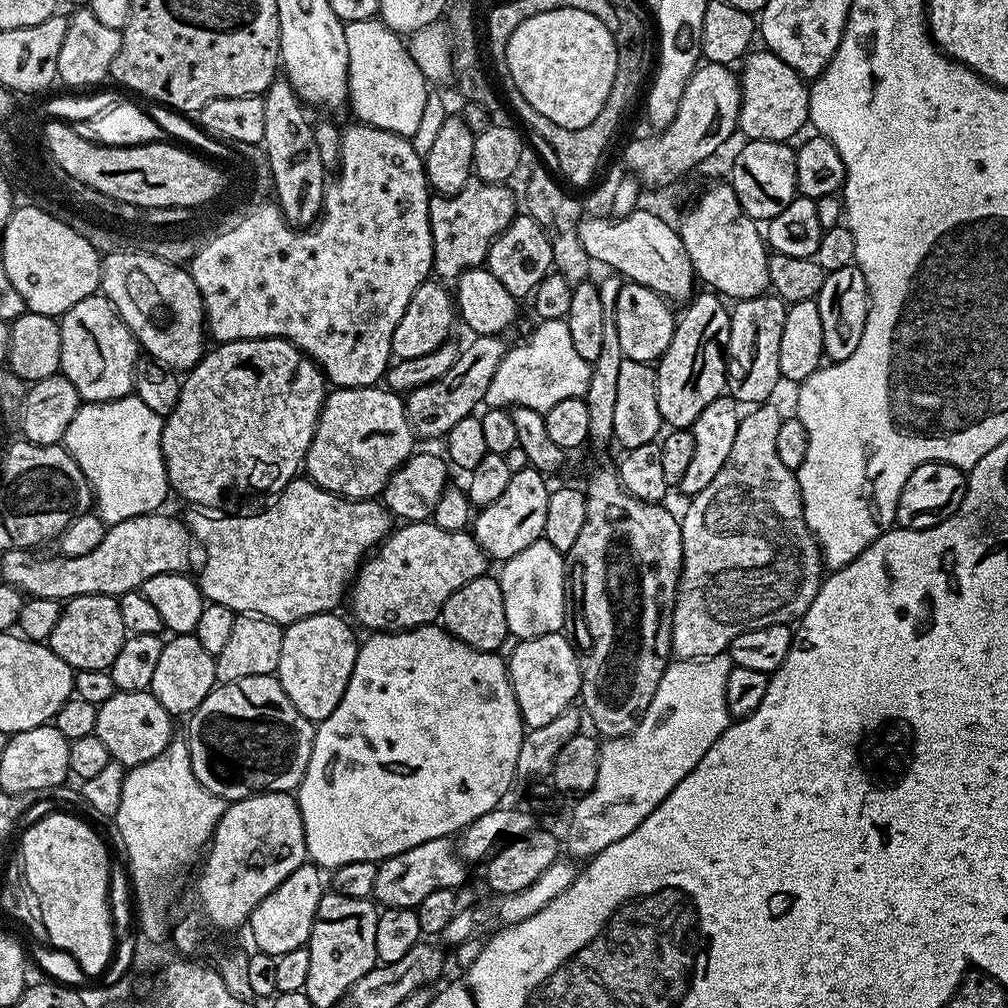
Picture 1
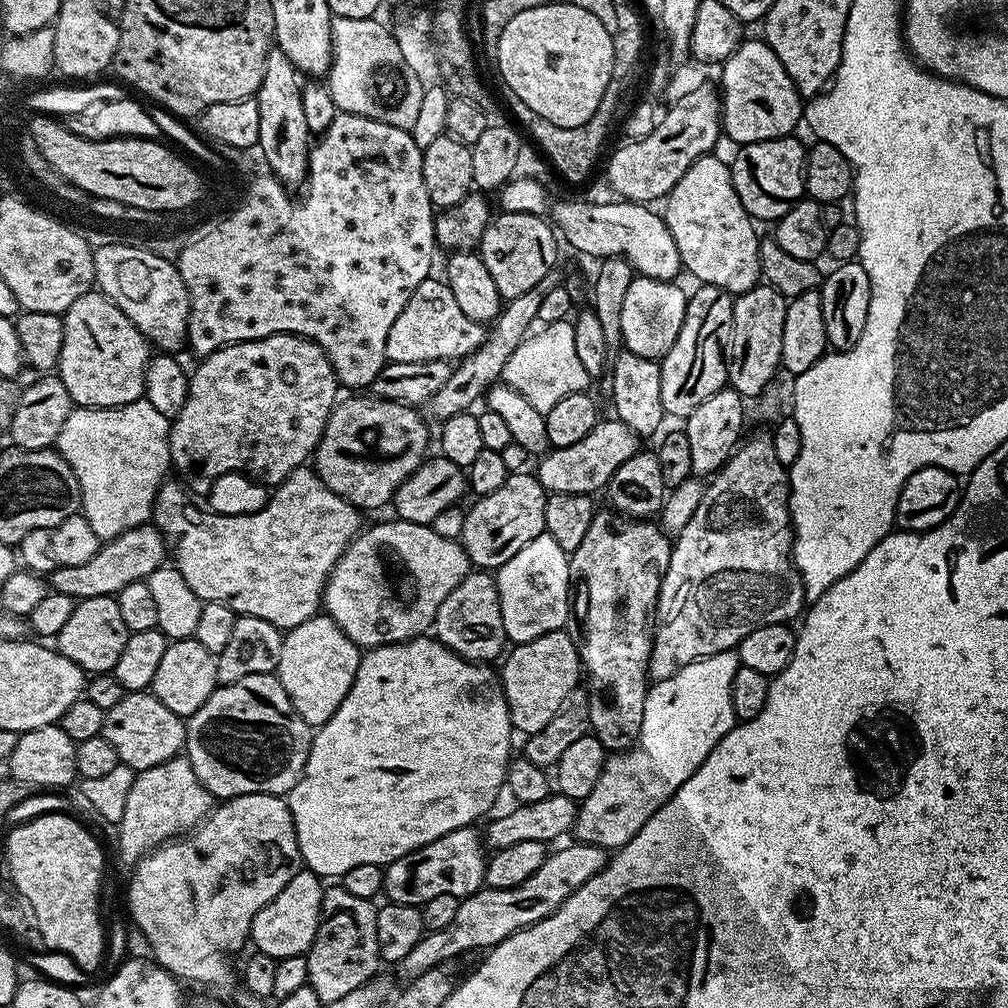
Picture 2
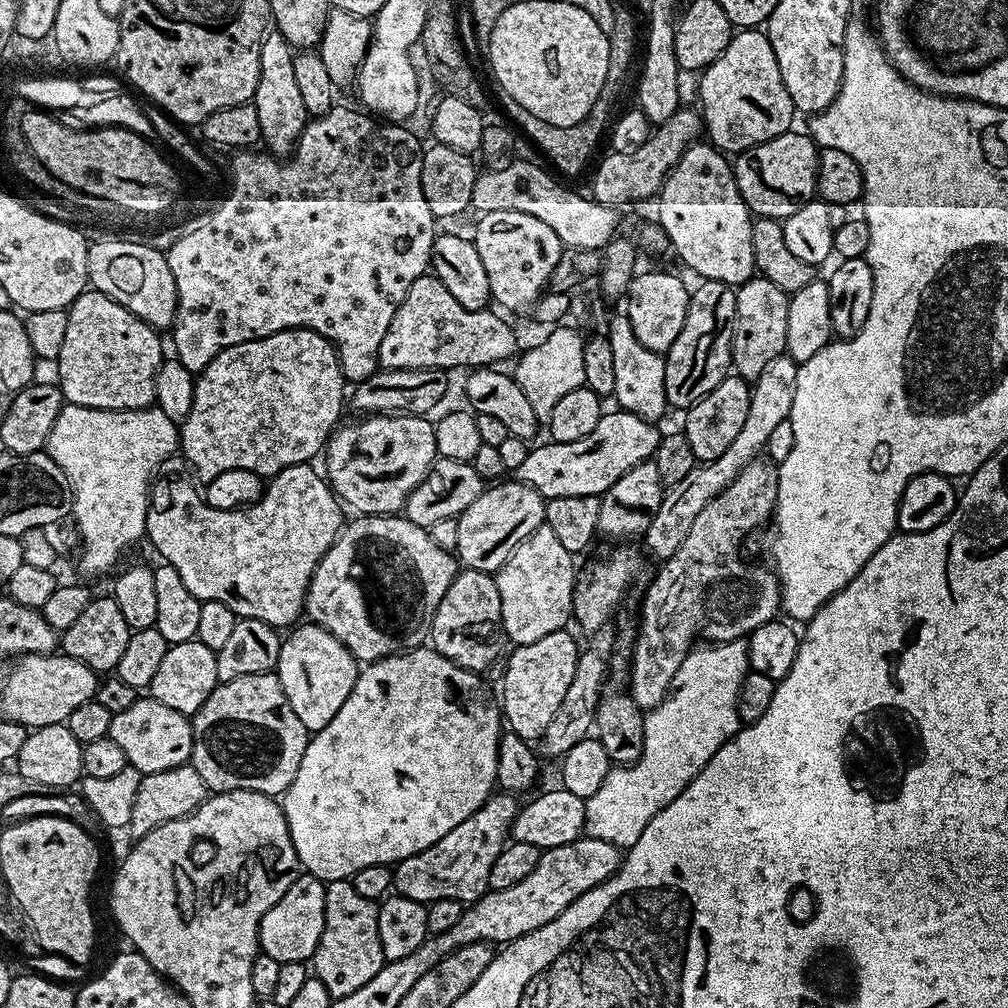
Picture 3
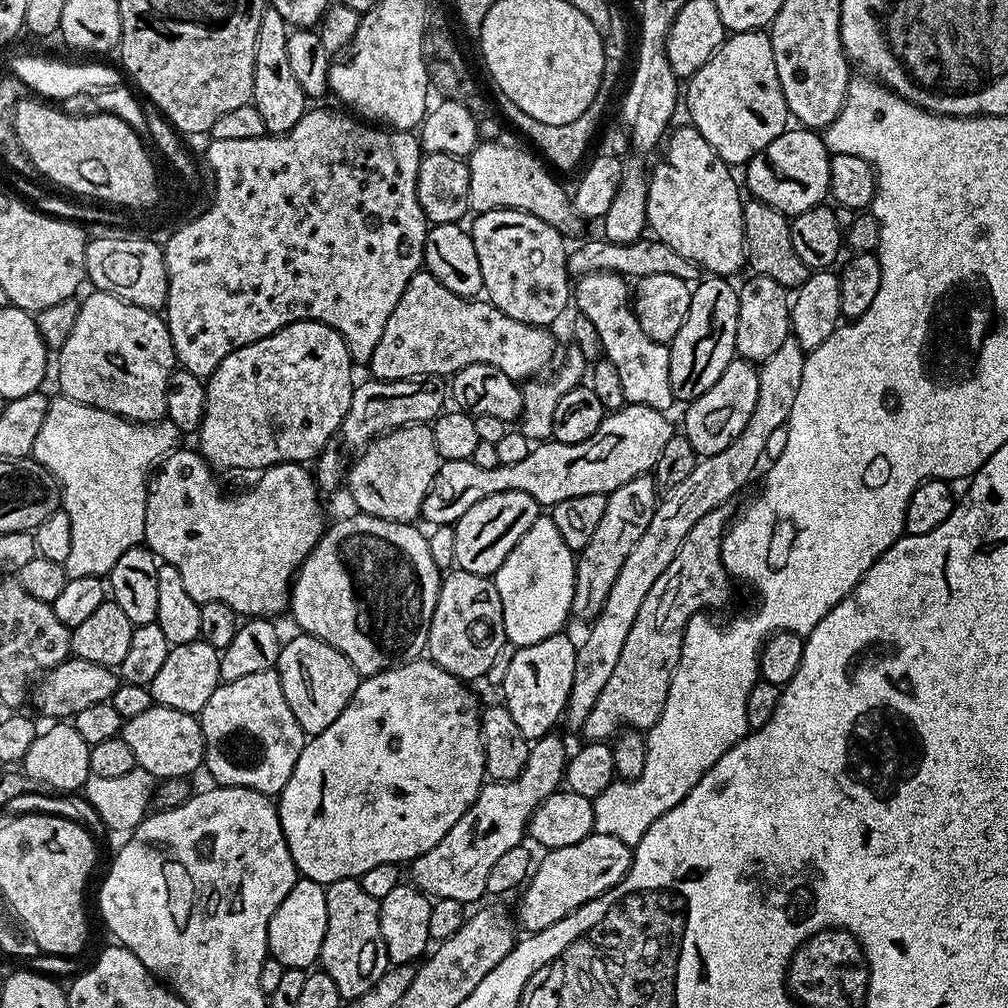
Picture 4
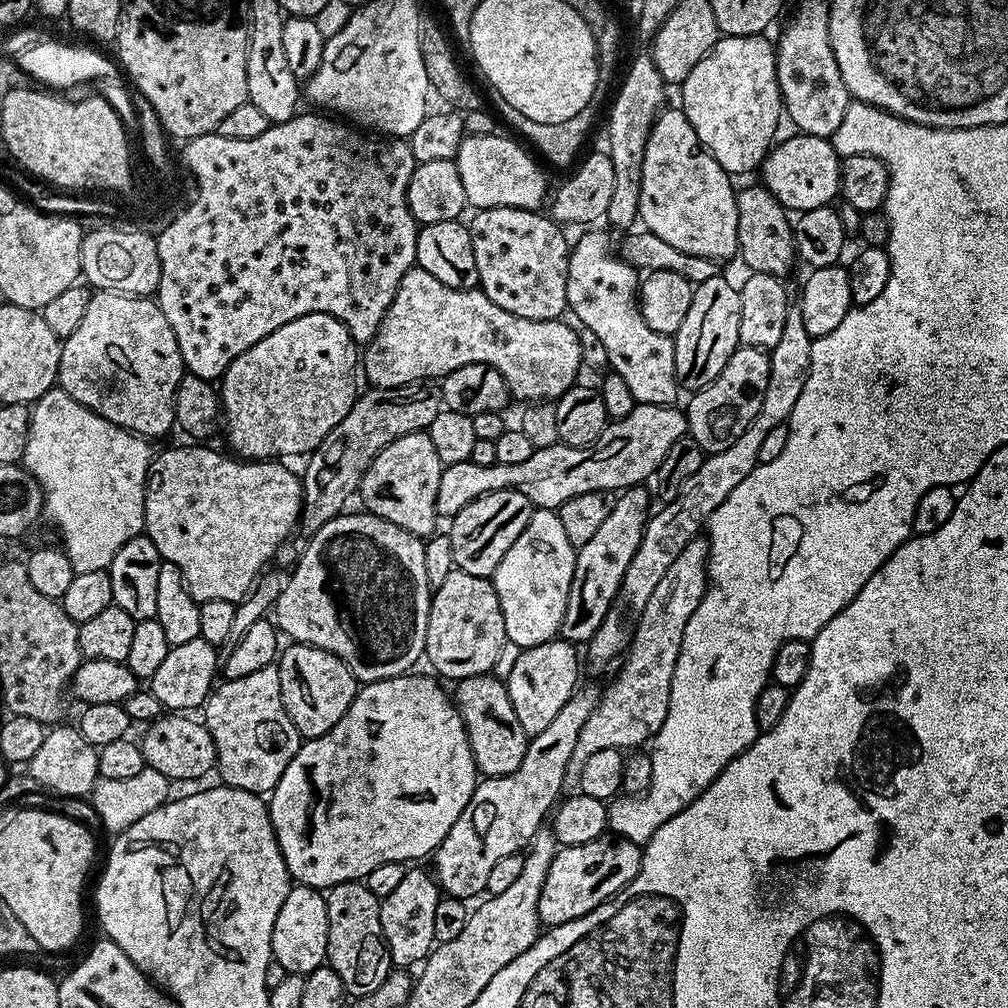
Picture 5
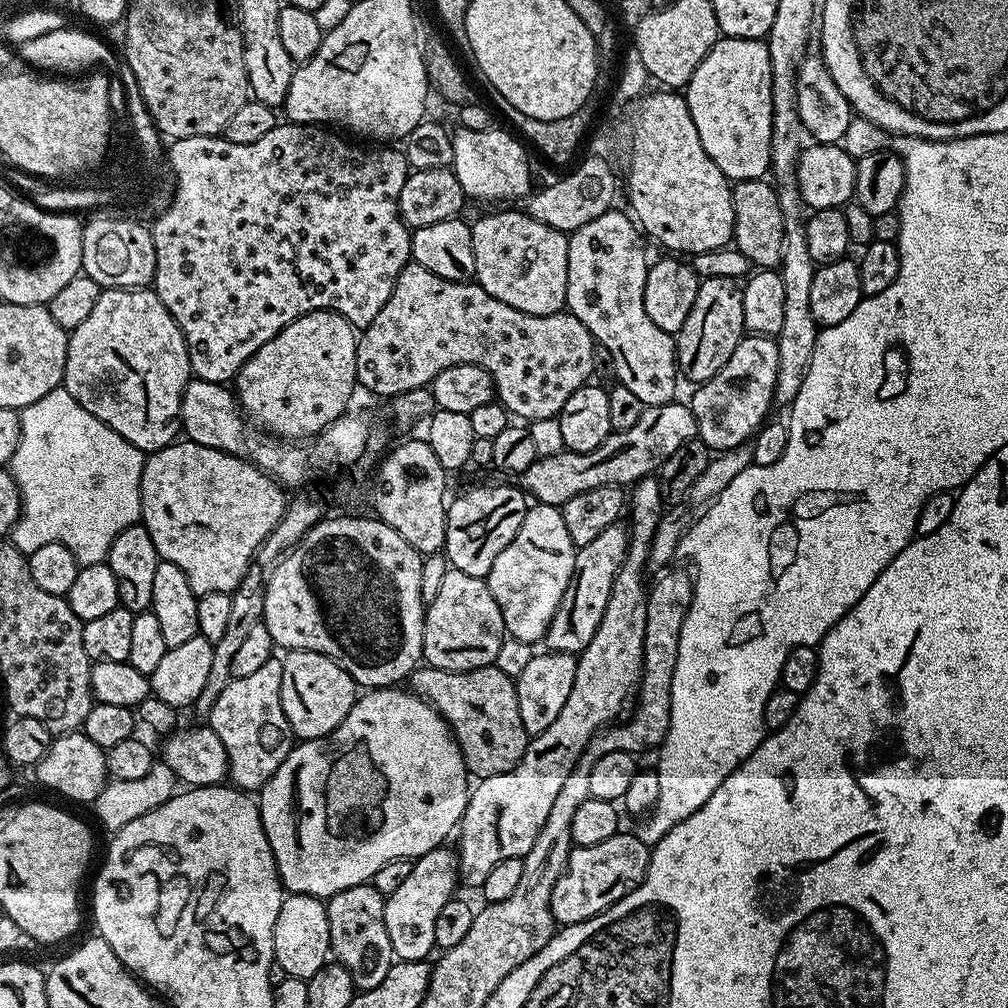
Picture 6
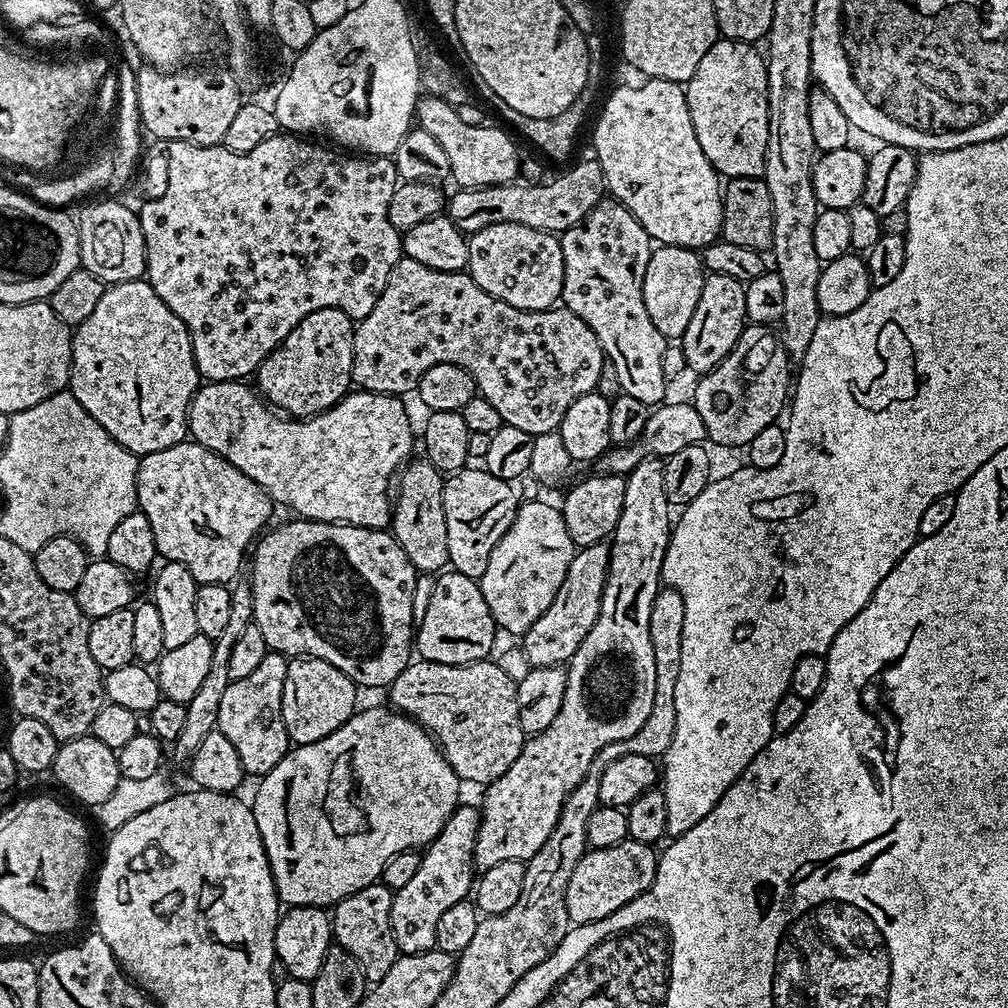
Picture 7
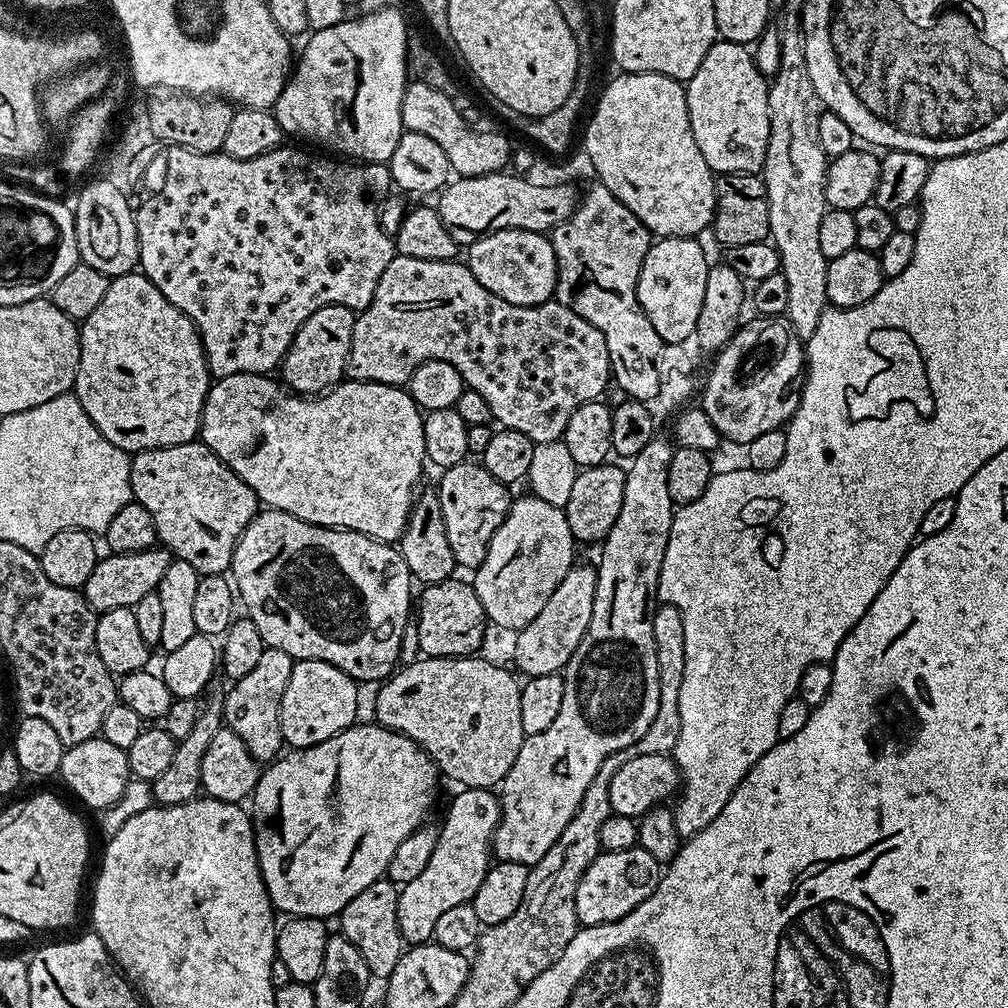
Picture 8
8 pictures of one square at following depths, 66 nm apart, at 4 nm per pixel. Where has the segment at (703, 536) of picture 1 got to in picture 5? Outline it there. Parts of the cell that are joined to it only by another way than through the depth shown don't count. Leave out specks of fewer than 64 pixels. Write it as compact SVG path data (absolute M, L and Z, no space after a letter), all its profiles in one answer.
M693 538L682 554L674 558L654 594L650 594L650 602L646 602L638 614L637 620L640 621L635 621L632 639L622 656L624 665L620 673L612 685L599 695L596 708L590 718L586 718L586 726L582 726L578 734L578 742L574 742L574 754L570 754L564 775L565 785L579 785L582 766L586 766L586 761L593 754L615 748L639 749L662 730L662 722L666 722L666 714L670 710L670 686L682 646L682 634L686 634L686 622L690 622L690 614L698 610L698 602L702 602L710 587L707 562L707 539Z

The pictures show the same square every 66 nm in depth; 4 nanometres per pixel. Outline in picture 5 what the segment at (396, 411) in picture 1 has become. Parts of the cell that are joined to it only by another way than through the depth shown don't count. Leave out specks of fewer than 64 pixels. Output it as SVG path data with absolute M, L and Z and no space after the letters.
M427 431L411 432L390 442L372 460L360 478L359 499L364 499L363 507L372 515L386 518L386 522L394 522L394 526L402 526L410 534L427 538L437 531L436 499L441 467Z

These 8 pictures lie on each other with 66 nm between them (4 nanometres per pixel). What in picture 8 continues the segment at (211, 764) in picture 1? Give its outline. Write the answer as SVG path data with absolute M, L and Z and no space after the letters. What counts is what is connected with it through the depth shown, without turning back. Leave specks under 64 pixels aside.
M265 648L258 666L254 666L254 670L246 674L246 678L235 681L224 697L223 723L234 730L234 734L238 734L242 742L246 742L246 750L250 750L257 762L275 761L285 747L280 725L280 707L286 682L290 682L293 663L292 656L286 654L286 650Z

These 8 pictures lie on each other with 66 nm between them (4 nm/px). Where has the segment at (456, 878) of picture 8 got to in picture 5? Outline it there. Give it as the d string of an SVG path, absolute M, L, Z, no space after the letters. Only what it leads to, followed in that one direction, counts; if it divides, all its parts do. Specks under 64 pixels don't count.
M420 866L407 869L397 888L380 902L382 934L388 947L393 965L400 970L408 970L428 959L428 953L436 944L434 938L434 910L442 899L442 889L436 883L431 871L423 872Z

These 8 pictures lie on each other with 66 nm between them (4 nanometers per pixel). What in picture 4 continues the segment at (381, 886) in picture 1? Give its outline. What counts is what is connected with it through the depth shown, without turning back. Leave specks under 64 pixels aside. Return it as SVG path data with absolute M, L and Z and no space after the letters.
M556 734L543 736L542 739L535 741L528 750L528 765L524 767L522 774L518 774L518 778L492 780L485 783L484 787L480 789L478 798L468 807L466 814L462 814L462 818L458 818L456 825L436 845L430 850L426 850L426 854L411 861L411 883L415 884L421 892L426 893L429 898L438 900L454 898L465 906L471 905L471 900L478 899L480 895L483 897L488 890L486 878L490 878L490 869L494 867L494 862L498 862L498 858L502 858L502 854L506 854L506 850L522 843L530 818L537 806L561 787L566 776L569 755L569 749L564 749L563 742L556 737Z

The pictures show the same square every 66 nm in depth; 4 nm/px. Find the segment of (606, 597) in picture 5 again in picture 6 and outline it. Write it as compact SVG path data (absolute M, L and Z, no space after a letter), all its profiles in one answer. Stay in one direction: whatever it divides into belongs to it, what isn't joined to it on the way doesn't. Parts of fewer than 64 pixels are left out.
M617 522L606 526L606 530L602 530L594 542L586 542L586 546L577 548L574 574L544 635L543 643L547 651L579 654L586 646L590 646L590 638L594 638L602 622L602 614L606 614L606 602L610 602L614 578L628 553L629 529L622 525L623 523Z

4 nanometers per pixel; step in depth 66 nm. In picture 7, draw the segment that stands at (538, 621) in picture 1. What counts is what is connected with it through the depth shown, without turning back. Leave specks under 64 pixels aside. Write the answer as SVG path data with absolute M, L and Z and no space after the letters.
M540 500L521 503L510 530L494 546L486 562L486 574L478 581L497 629L505 628L510 635L523 637L542 618L546 606L554 602L554 594L558 594L558 586L562 586L562 578L570 570L573 555L574 545L560 508L551 508Z

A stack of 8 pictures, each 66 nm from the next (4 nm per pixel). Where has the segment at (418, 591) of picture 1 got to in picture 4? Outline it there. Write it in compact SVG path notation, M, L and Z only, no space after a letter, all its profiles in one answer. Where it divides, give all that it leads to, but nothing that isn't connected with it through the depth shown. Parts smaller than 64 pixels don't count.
M355 514L340 520L337 524L329 523L320 535L320 540L314 546L312 553L304 559L300 565L300 571L296 573L290 585L290 613L296 619L296 624L301 633L317 636L322 642L334 646L354 666L354 670L360 673L361 677L373 676L387 668L394 668L397 664L404 664L408 660L415 660L425 655L428 646L428 631L434 614L434 606L438 602L440 593L440 581L442 569L434 562L434 554L430 554L427 535L419 532L415 523L403 524L397 520L383 520L377 516L366 516Z

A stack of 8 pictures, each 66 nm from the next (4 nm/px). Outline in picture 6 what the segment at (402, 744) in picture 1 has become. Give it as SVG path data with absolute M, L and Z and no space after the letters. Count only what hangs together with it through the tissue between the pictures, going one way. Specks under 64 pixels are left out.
M393 686L390 688L374 688L365 691L346 714L346 718L331 732L329 736L304 738L293 747L292 753L278 766L278 770L259 789L258 803L262 826L266 830L266 838L270 838L270 850L274 850L276 869L280 875L280 883L289 893L297 892L307 896L327 898L342 890L350 890L350 886L367 884L391 860L412 860L426 854L430 850L441 847L448 835L457 831L460 819L468 805L470 795L470 773L464 764L464 756L460 753L460 743L452 735L447 720L437 712L428 701L411 690Z

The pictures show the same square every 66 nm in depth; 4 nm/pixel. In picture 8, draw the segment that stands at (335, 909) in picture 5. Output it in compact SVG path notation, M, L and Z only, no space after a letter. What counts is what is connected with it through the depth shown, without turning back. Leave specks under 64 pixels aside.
M387 878L375 880L358 898L350 898L350 902L340 911L338 917L339 935L344 936L354 946L358 946L358 954L368 967L369 977L380 979L380 982L387 981L388 976L398 966L398 958L406 950L403 938L398 930L398 898L400 893L397 885Z

